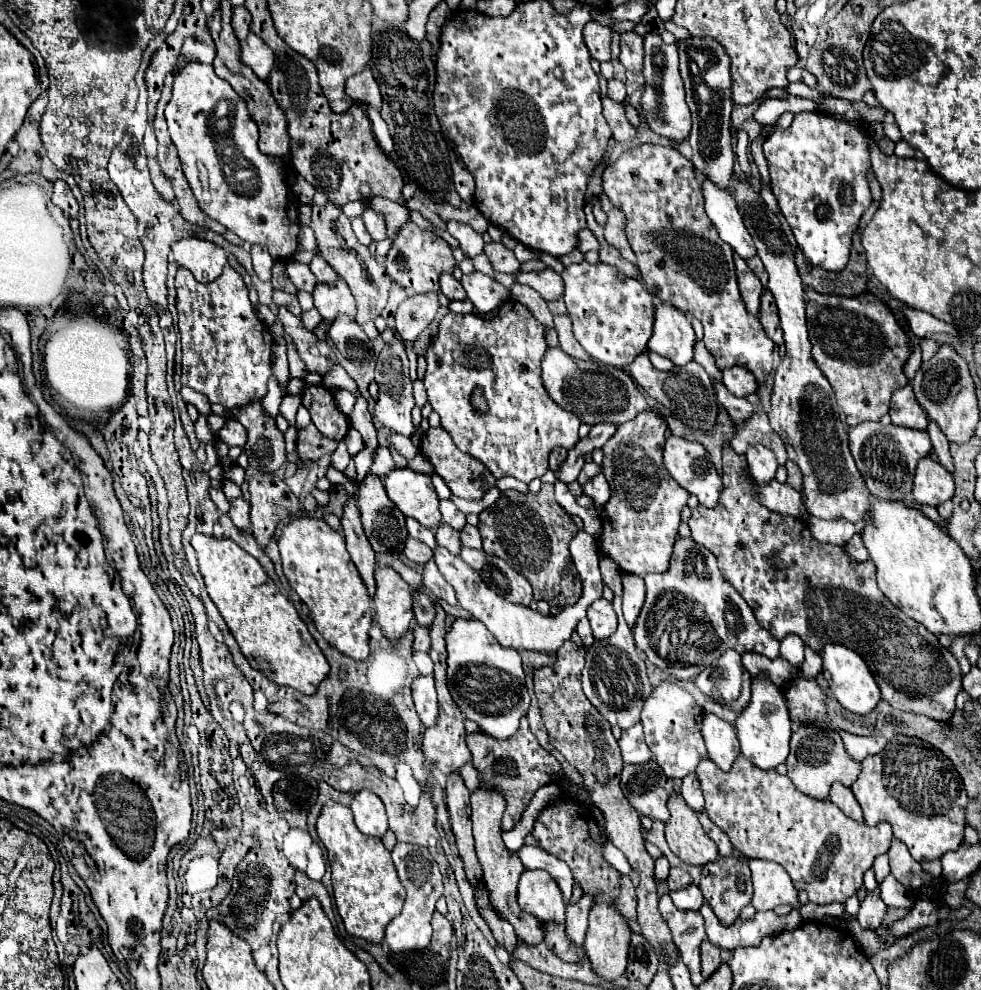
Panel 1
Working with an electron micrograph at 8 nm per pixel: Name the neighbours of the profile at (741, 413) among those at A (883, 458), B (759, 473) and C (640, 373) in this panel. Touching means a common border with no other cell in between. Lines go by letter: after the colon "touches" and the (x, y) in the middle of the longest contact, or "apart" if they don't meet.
A: apart
B: apart
C: touches (714, 392)

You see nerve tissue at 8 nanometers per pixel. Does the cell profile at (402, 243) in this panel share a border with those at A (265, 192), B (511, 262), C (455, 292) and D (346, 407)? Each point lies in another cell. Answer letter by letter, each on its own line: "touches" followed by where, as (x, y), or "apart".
A: apart
B: apart
C: touches (440, 276)
D: apart

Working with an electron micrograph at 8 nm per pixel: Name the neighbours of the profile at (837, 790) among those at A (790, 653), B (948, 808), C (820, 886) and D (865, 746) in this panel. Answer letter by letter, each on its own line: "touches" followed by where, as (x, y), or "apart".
A: apart
B: touches (858, 803)
C: touches (843, 813)
D: apart

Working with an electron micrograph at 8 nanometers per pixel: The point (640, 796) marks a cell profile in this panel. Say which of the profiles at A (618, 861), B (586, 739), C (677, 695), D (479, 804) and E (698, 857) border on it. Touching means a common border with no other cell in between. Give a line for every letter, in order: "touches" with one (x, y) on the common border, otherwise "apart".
A: apart
B: touches (625, 795)
C: touches (664, 771)
D: apart
E: touches (667, 806)

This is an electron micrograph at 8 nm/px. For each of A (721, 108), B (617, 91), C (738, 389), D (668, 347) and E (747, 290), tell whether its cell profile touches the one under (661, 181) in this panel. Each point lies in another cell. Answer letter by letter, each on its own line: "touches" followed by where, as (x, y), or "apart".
A: touches (695, 168)
B: apart
C: touches (746, 369)
D: touches (674, 307)
E: touches (740, 290)

